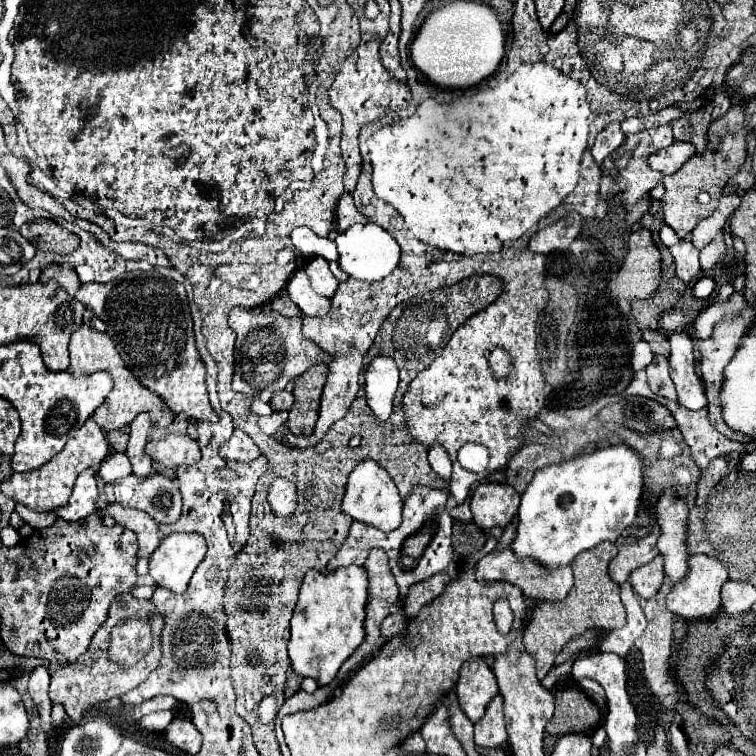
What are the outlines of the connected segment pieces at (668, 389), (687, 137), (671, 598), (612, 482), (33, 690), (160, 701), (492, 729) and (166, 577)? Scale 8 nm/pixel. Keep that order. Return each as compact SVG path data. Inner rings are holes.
M655 357L651 361L651 365L647 367L647 379L649 379L649 387L653 393L677 401L677 393L673 389L673 381L669 377L669 361L667 357Z
M705 105L693 113L687 113L683 117L679 117L673 123L673 133L677 141L689 141L697 147L697 153L703 153L705 145L707 145L707 129L711 123L711 111L713 105Z
M693 555L689 559L689 573L683 581L679 581L671 593L667 595L667 609L675 615L681 615L683 619L711 619L721 609L721 585L727 581L727 569L709 555Z
M623 443L539 469L521 495L517 533L509 547L517 559L535 559L547 569L557 569L571 565L581 551L601 541L615 541L637 515L643 471L643 459Z
M35 667L29 675L29 695L37 703L43 729L55 731L55 725L51 721L51 701L49 701L49 673L45 667Z
M159 695L159 697L153 697L153 699L145 701L145 703L141 703L141 713L147 715L147 713L153 713L153 711L167 711L167 709L173 709L175 705L177 705L175 697Z
M497 695L481 721L475 723L475 743L479 747L501 747L507 741L507 731L505 731L505 719L503 719L503 697Z
M171 533L149 557L149 575L157 587L185 593L191 575L205 559L205 539L197 533Z

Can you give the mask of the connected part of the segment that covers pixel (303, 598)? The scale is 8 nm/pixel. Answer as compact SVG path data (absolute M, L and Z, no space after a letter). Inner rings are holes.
M341 567L335 571L307 571L291 617L289 659L301 677L313 677L319 685L335 679L345 659L365 639L365 605L369 597L367 571L363 567Z

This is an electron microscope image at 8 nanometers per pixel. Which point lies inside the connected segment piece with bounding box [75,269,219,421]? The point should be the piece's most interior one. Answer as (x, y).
(153, 331)

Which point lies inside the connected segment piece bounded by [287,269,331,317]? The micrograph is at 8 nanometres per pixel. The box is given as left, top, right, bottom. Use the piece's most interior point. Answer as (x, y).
(299, 289)

